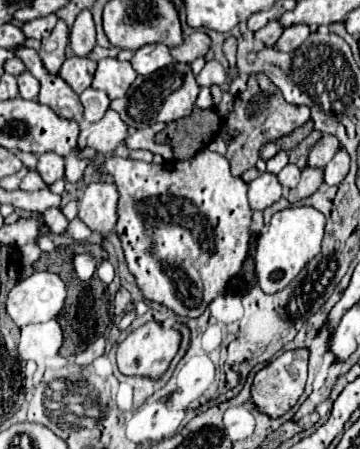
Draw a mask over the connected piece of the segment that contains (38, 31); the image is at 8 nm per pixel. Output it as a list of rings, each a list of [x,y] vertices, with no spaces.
[[[46,16],[46,18],[36,18],[36,20],[30,20],[22,26],[22,32],[24,36],[28,38],[44,38],[46,34],[50,34],[50,30],[56,26],[56,20],[54,16]]]

